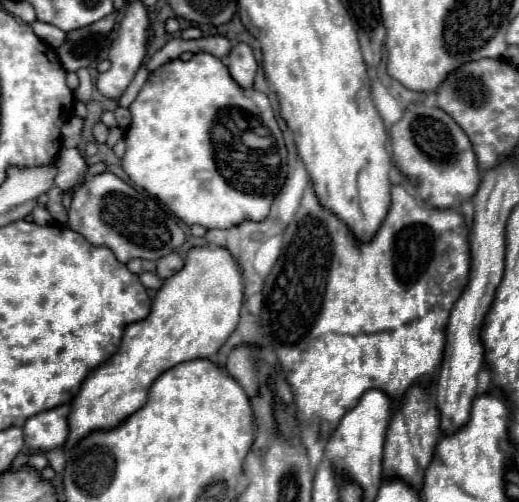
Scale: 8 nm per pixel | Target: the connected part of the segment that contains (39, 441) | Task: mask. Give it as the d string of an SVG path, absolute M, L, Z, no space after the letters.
M61 404L41 414L35 414L25 422L25 448L51 450L63 446L69 436L69 412L71 404Z

